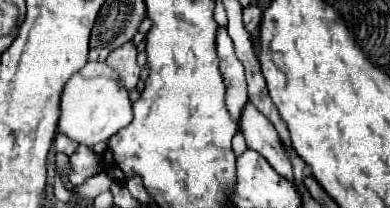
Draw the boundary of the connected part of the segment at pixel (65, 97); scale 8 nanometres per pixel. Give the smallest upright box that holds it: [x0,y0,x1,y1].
[58,62,132,146]

